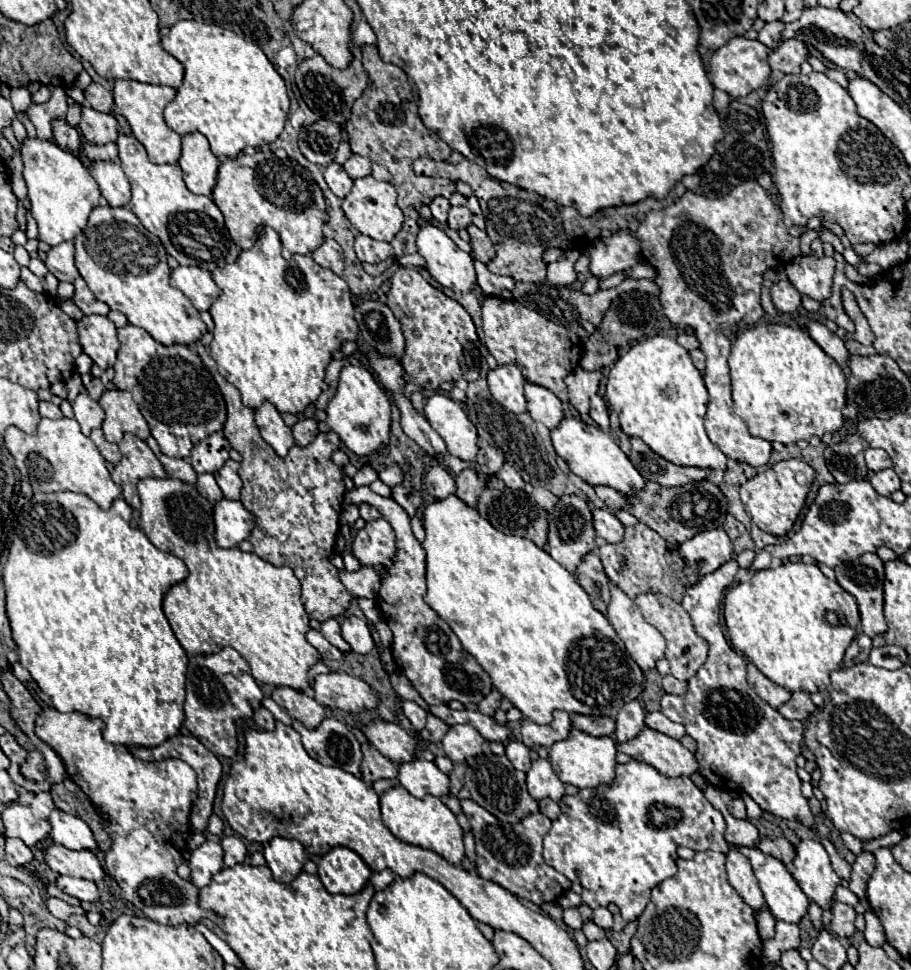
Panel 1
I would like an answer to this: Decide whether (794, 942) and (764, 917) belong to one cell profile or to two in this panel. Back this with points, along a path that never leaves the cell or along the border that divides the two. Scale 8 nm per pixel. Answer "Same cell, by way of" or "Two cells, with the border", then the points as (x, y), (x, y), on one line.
Two cells, with the border (765, 943), (767, 939), (774, 937), (775, 923), (777, 922), (777, 920)

